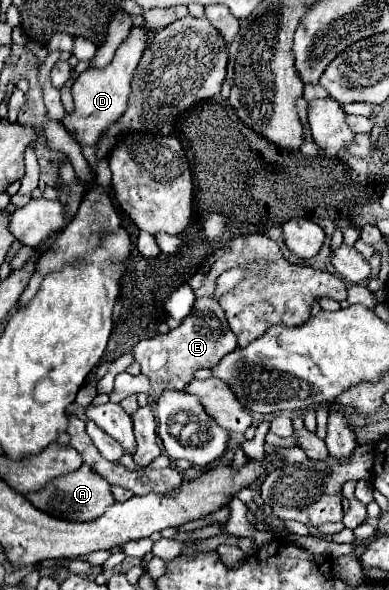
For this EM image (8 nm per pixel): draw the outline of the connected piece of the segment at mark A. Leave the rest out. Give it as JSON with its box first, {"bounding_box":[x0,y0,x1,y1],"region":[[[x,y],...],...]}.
{"bounding_box":[25,463,115,521],"region":[[[83,463],[77,471],[57,477],[49,483],[49,487],[35,491],[35,493],[27,493],[25,495],[37,509],[59,517],[59,519],[67,519],[67,521],[91,521],[91,519],[99,519],[101,513],[105,513],[105,509],[109,505],[115,503],[115,497],[109,489],[109,483],[105,479],[101,479],[101,475],[97,475],[87,463]]]}

